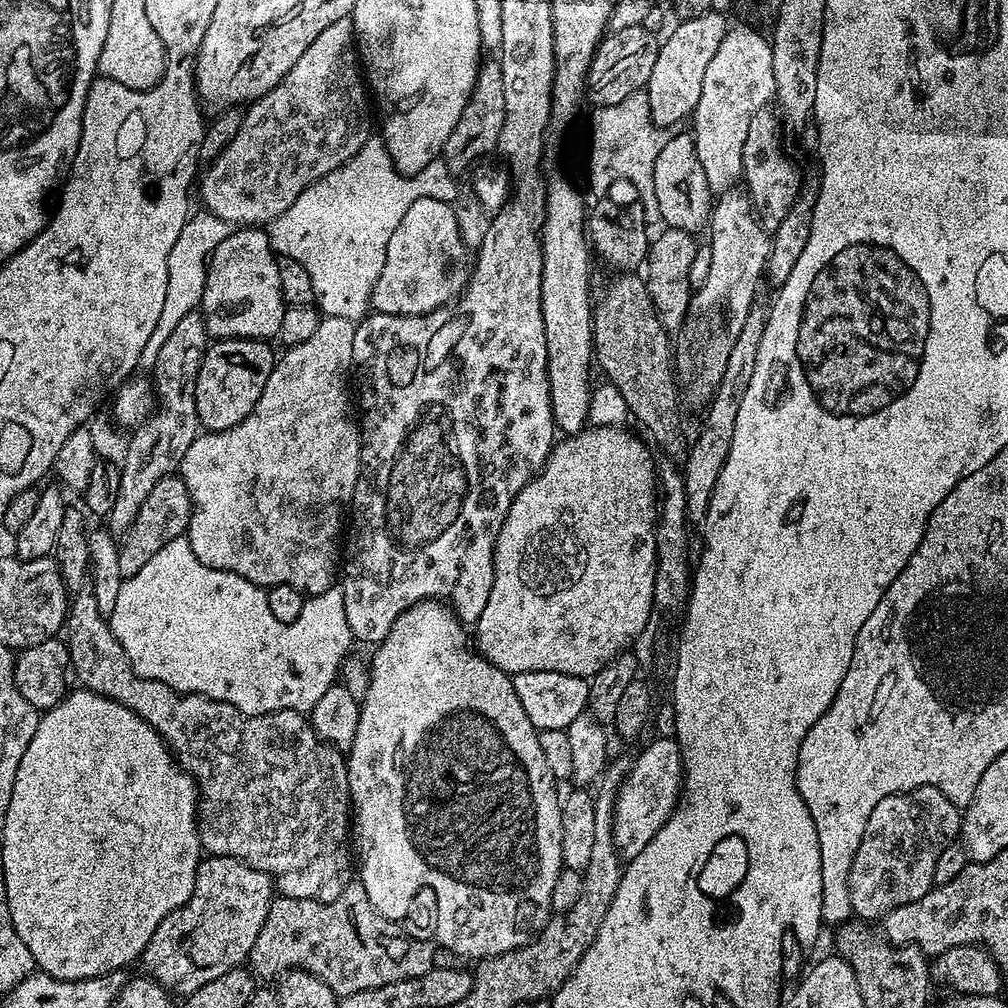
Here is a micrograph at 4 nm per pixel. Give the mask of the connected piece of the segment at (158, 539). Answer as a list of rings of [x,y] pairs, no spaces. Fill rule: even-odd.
[[[176,474],[162,478],[158,486],[150,490],[146,502],[142,502],[138,518],[134,518],[132,525],[119,537],[118,566],[122,566],[125,574],[142,570],[142,566],[146,566],[146,562],[150,562],[150,558],[154,558],[154,554],[158,554],[158,550],[166,546],[166,542],[181,539],[187,533],[191,517],[192,499],[184,481]]]

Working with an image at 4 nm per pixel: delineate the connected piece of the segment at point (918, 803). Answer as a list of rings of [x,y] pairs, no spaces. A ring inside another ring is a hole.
[[[922,786],[910,793],[899,792],[882,798],[866,822],[862,842],[858,842],[858,854],[854,854],[854,862],[850,866],[848,889],[853,913],[861,921],[876,922],[890,910],[918,902],[918,898],[934,887],[934,862],[938,862],[938,858],[942,858],[942,850],[946,850],[957,839],[961,819],[961,809],[934,786]]]

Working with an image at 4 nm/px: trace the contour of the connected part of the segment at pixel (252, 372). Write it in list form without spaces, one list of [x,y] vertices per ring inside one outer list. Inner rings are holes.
[[[220,338],[204,353],[194,390],[201,429],[209,432],[230,430],[251,414],[258,398],[262,398],[262,390],[266,390],[266,378],[270,378],[278,359],[270,345],[263,340]]]

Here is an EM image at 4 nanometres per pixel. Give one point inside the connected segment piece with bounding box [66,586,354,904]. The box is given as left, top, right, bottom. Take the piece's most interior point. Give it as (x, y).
(271, 794)

